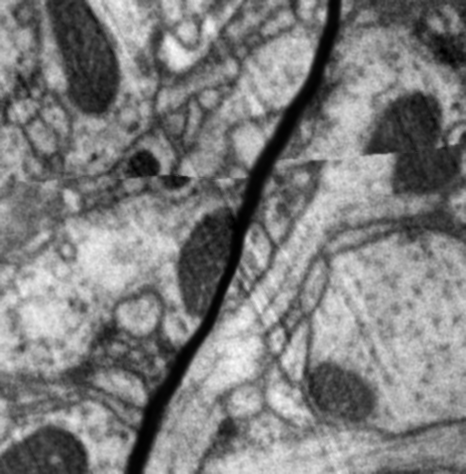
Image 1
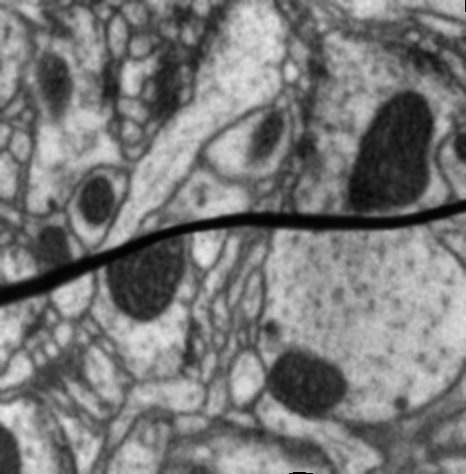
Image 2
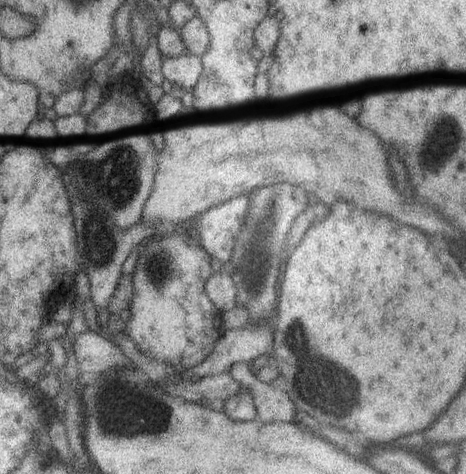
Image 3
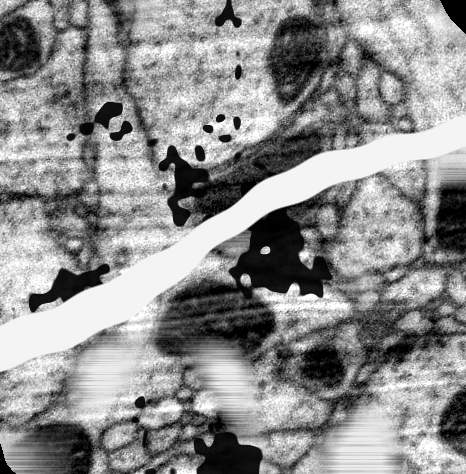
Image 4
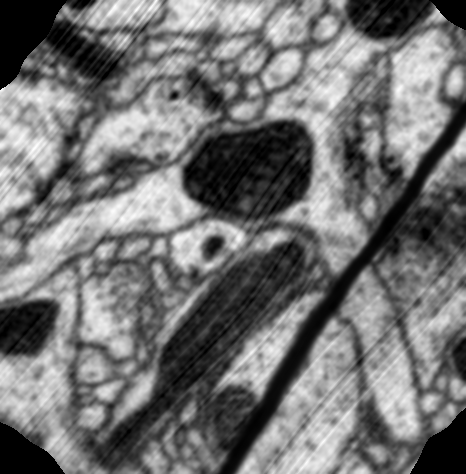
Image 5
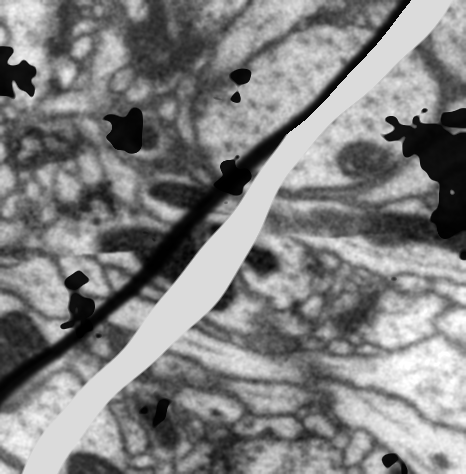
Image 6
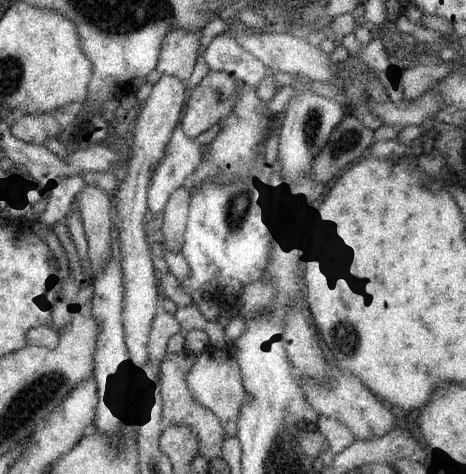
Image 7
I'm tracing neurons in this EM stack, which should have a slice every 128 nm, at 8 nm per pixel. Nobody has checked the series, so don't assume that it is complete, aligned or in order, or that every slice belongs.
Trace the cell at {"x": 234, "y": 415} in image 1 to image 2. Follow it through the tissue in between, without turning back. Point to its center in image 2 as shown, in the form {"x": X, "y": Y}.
{"x": 182, "y": 394}

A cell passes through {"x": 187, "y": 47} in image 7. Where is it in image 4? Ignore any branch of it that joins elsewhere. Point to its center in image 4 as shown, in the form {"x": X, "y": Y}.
{"x": 129, "y": 458}

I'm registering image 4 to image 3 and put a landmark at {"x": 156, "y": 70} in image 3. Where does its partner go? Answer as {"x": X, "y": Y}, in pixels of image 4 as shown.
{"x": 179, "y": 435}

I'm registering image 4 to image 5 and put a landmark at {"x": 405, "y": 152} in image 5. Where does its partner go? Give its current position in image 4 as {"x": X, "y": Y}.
{"x": 50, "y": 273}

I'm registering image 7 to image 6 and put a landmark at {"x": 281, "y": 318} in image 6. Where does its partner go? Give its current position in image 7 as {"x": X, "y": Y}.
{"x": 178, "y": 251}

